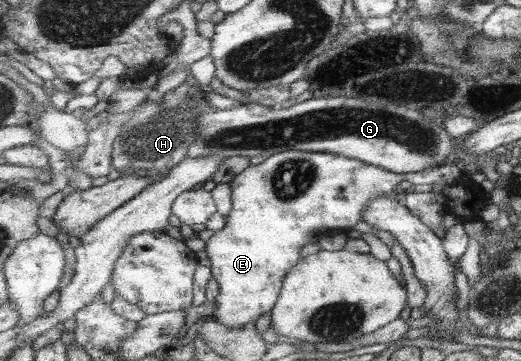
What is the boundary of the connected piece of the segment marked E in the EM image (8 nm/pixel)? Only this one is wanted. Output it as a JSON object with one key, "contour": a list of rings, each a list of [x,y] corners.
{"contour":[[[286,150],[257,165],[250,165],[229,184],[233,209],[225,218],[225,227],[215,231],[205,241],[205,251],[211,263],[213,278],[219,286],[219,294],[215,297],[217,309],[212,315],[228,328],[241,328],[249,322],[258,320],[277,305],[286,275],[303,259],[300,257],[302,248],[310,242],[312,232],[318,237],[348,232],[349,228],[362,222],[362,213],[370,201],[374,201],[381,194],[394,196],[400,191],[402,180],[412,185],[431,185],[440,180],[458,178],[461,174],[453,163],[427,168],[422,172],[398,174],[362,159],[306,150]]]}

